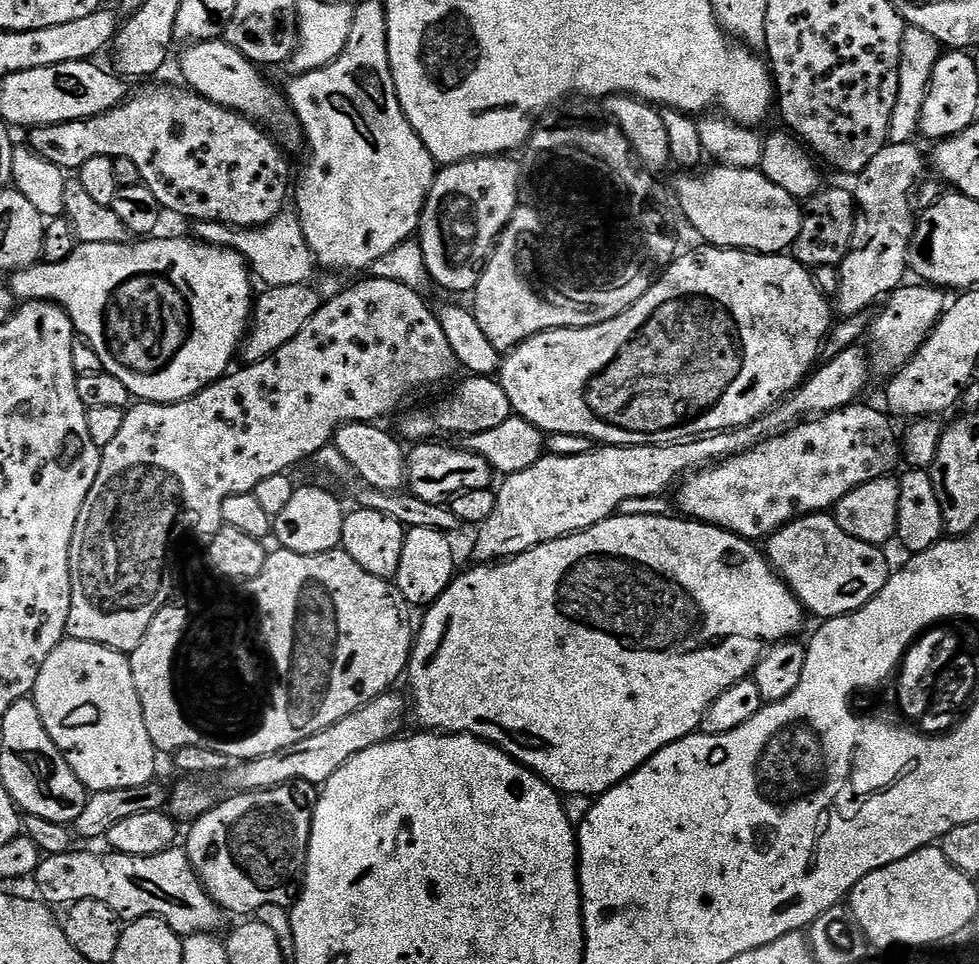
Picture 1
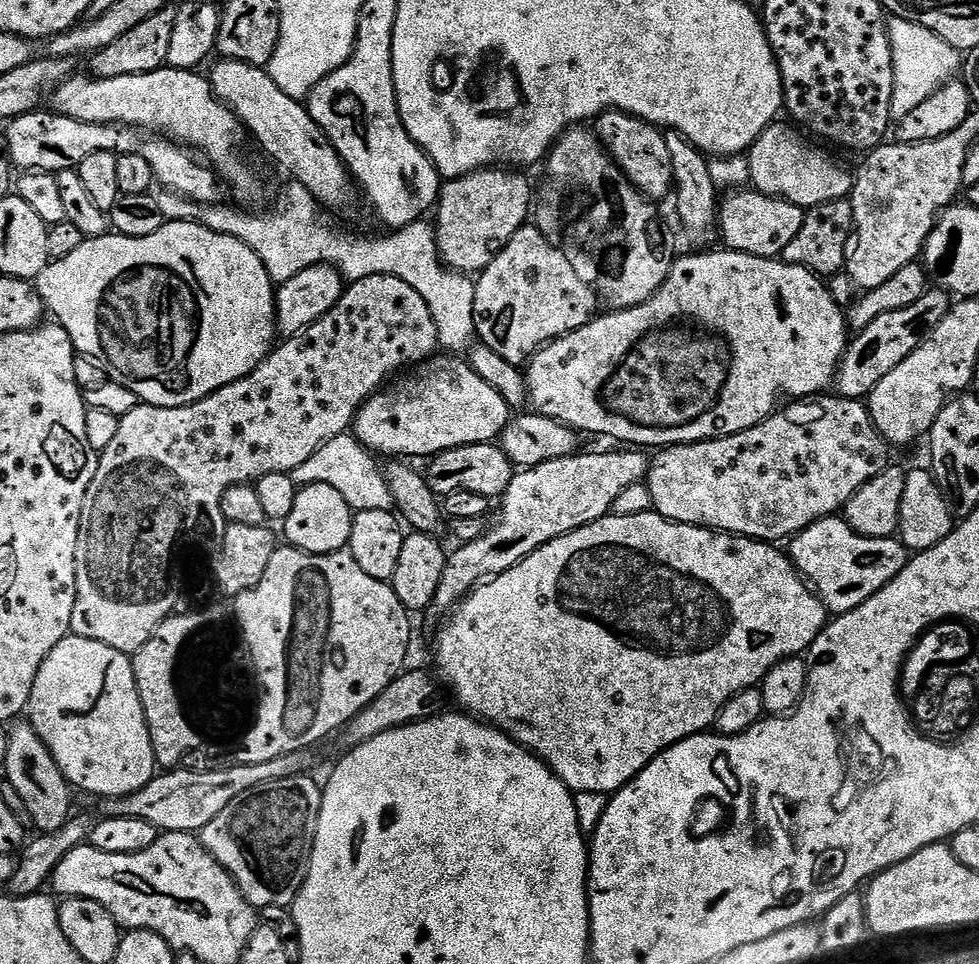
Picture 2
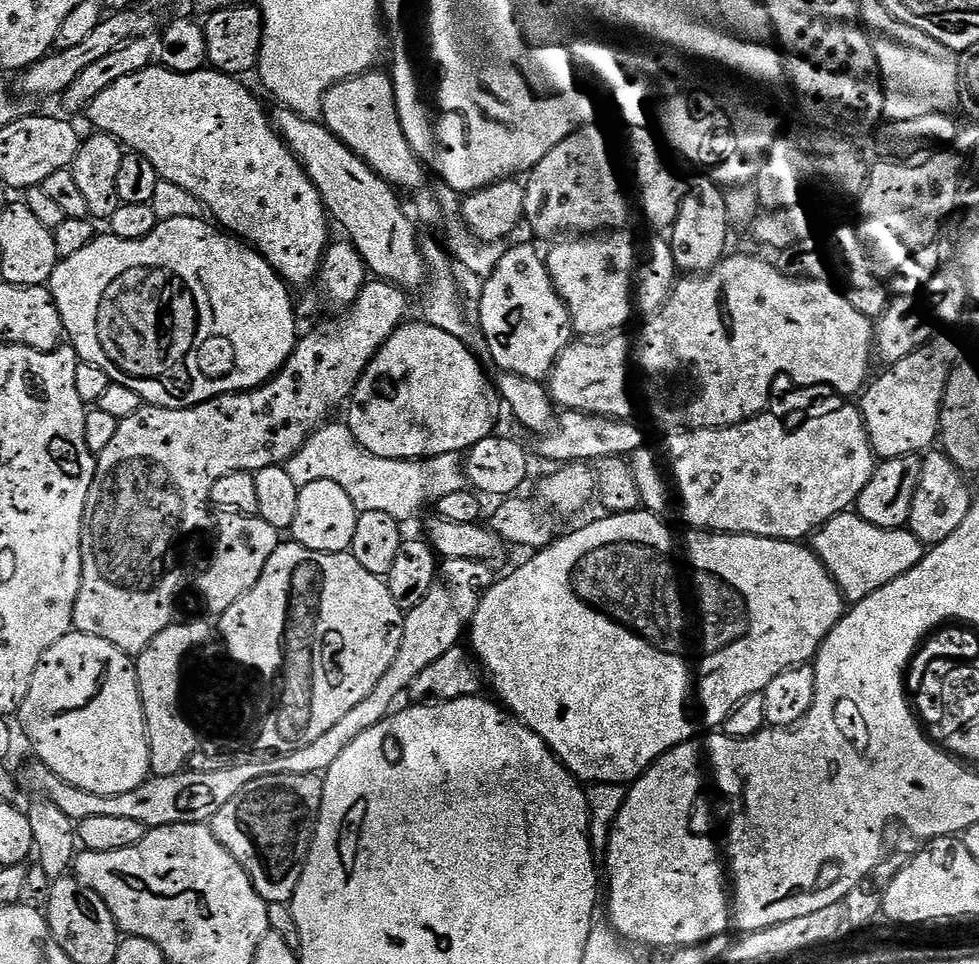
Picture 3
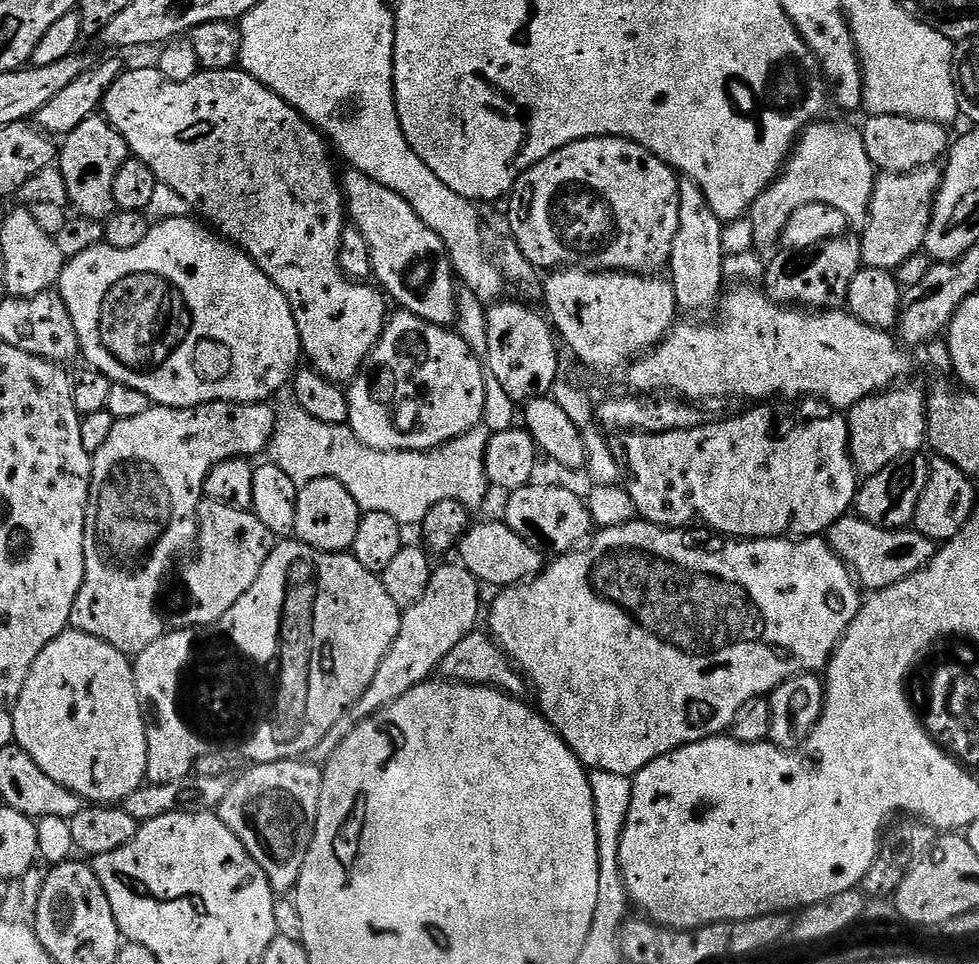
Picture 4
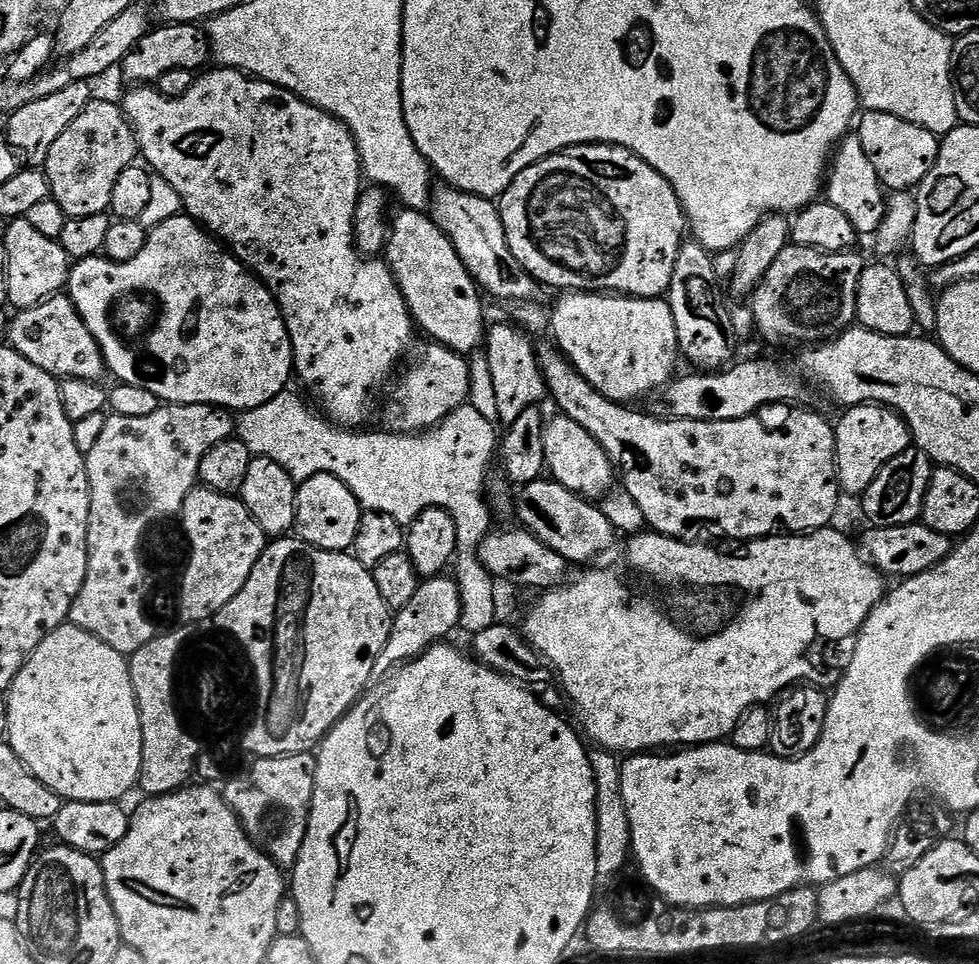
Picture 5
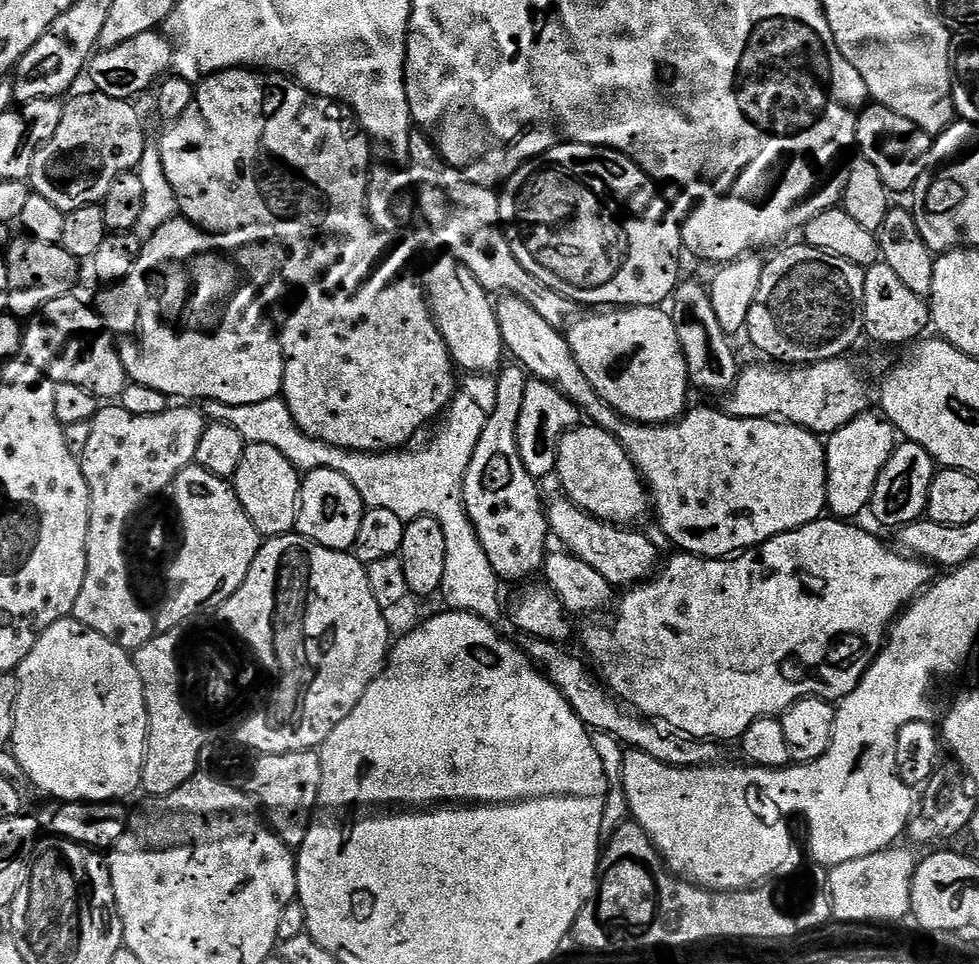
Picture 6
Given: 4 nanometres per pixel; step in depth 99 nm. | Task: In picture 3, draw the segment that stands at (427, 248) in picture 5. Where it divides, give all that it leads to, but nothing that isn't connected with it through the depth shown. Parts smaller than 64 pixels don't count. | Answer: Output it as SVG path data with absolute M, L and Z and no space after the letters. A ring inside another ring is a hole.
M280 106L270 119L279 135L322 198L329 217L344 227L343 235L360 251L369 273L387 280L397 288L423 289L426 269L421 254L421 241L416 236L418 224L411 215L404 213L395 191L368 163L358 159L338 137L323 123L302 118L289 108Z

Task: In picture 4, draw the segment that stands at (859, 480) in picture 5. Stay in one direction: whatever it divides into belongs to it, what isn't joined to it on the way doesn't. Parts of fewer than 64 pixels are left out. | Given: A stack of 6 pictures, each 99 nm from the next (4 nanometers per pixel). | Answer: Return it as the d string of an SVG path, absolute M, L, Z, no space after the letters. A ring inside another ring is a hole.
M904 386L877 391L876 395L866 397L847 413L848 450L852 453L852 467L861 477L867 478L878 474L878 470L886 470L890 462L919 453L923 449L920 447L925 447L928 434L928 406L925 393L920 393L916 388L900 387Z

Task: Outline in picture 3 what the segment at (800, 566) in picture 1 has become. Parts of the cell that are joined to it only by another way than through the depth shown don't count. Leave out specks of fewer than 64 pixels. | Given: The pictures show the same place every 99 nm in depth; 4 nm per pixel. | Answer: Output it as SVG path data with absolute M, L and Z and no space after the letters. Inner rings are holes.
M852 510L838 513L834 518L830 518L830 522L826 522L816 529L810 540L810 547L819 560L824 563L826 570L832 575L836 585L840 587L845 601L848 602L866 598L870 594L874 594L874 590L882 590L882 586L894 582L894 578L902 578L902 574L914 570L914 566L918 566L918 562L922 562L926 551L925 544L914 533L909 532L907 527L879 528L866 522Z

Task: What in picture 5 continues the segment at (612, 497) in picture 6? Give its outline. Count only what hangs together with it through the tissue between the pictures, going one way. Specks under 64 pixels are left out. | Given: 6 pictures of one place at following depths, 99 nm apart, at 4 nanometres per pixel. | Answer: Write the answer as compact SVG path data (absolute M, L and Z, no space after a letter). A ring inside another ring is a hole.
M563 414L549 419L544 425L544 463L551 479L566 486L585 500L600 502L618 480L618 473L612 467L612 460L602 445L578 422Z

